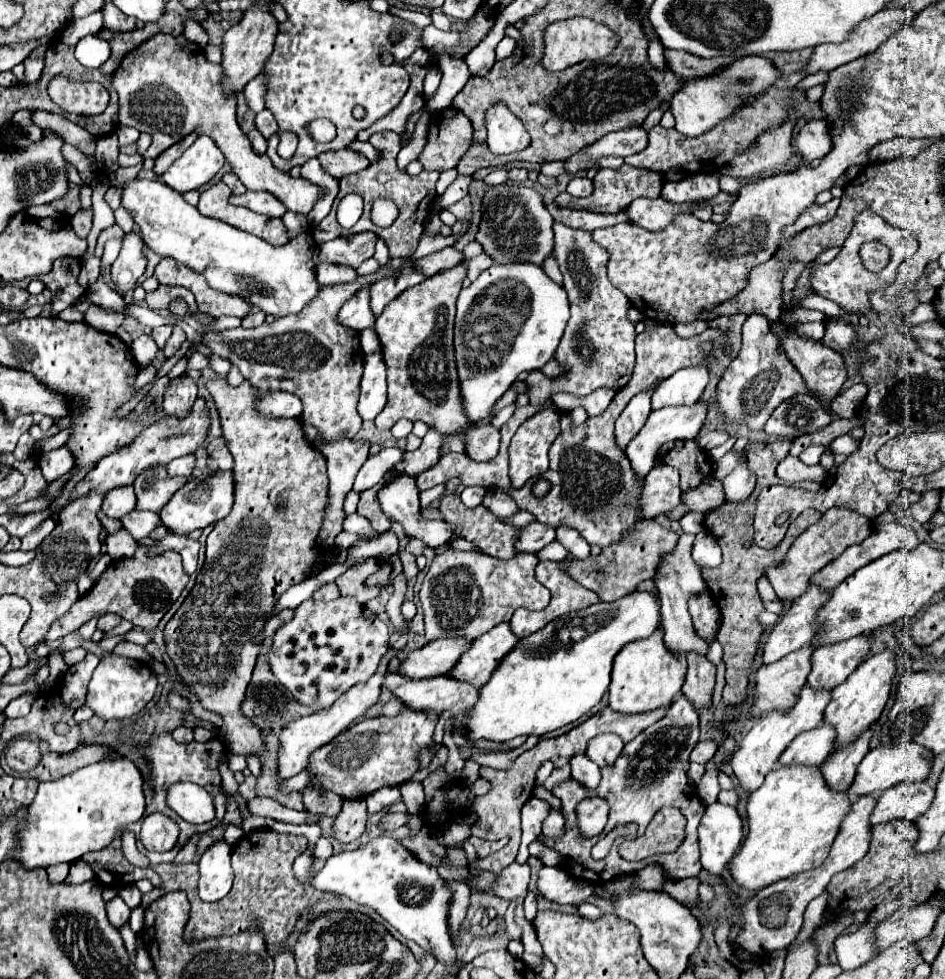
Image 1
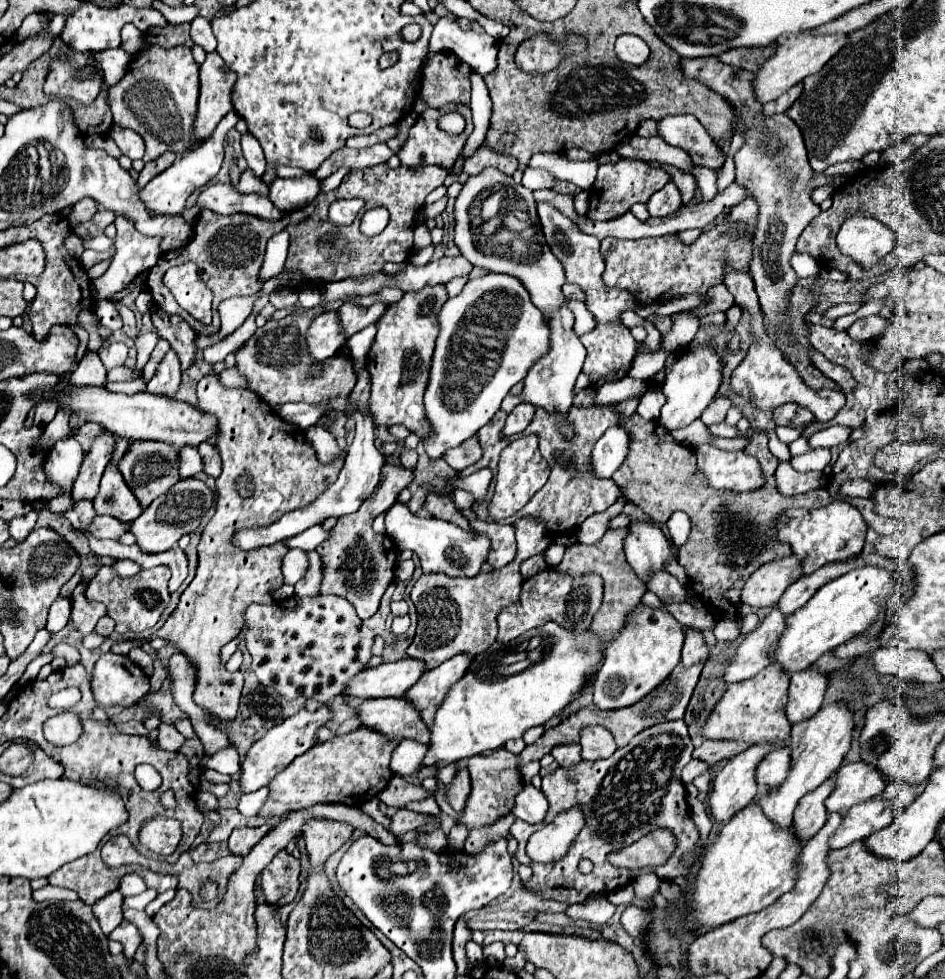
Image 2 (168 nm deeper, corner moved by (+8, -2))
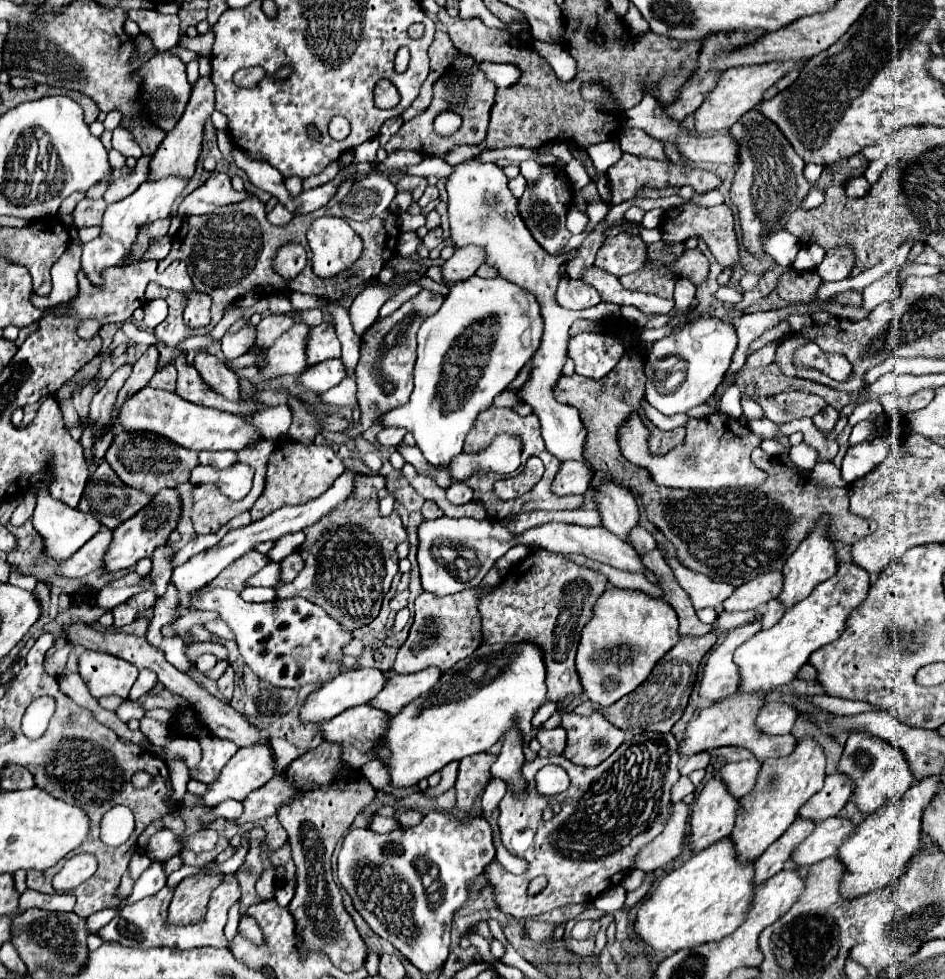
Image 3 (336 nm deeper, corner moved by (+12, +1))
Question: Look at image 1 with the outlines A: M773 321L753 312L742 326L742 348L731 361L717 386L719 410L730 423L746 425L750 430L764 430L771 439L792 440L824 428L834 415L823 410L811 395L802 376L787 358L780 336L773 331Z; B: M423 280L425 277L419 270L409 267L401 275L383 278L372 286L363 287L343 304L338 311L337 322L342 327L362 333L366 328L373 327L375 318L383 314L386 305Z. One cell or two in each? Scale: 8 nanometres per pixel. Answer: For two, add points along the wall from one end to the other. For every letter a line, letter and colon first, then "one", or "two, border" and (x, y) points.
A: two, border (810, 395), (797, 393), (786, 399), (770, 415), (763, 429)
B: two, border (369, 287), (369, 305), (375, 317)

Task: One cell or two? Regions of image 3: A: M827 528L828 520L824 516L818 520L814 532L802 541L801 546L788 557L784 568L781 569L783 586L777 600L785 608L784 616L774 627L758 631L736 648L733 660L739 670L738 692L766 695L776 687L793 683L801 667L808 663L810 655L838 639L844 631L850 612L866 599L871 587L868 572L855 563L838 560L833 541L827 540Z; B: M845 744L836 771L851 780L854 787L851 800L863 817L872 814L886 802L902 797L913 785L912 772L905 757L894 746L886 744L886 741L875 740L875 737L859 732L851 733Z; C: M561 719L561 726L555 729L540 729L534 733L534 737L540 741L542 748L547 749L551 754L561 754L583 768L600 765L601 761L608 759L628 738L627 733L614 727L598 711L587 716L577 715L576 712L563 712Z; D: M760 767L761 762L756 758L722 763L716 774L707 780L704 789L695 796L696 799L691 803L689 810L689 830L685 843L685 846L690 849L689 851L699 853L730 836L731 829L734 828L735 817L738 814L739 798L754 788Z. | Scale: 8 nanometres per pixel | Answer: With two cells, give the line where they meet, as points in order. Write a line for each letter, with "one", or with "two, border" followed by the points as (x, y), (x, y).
A: two, border (838, 560), (837, 569), (831, 576), (822, 581), (808, 596), (785, 608)
B: one
C: two, border (562, 726), (566, 734), (566, 740), (561, 753)
D: two, border (716, 774), (716, 777), (725, 789), (731, 795), (738, 798)

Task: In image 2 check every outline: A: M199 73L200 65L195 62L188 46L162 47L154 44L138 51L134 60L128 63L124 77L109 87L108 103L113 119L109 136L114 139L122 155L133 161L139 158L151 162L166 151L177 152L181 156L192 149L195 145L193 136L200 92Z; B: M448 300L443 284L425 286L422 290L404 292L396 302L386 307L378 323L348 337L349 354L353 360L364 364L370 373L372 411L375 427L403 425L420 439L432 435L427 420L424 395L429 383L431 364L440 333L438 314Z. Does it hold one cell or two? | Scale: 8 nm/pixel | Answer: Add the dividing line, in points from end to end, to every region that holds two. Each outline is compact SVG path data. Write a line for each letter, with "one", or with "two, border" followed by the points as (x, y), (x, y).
A: two, border (113, 127), (128, 128), (135, 131), (142, 138), (144, 144), (142, 158)
B: two, border (377, 323), (375, 325), (375, 335), (364, 363)

